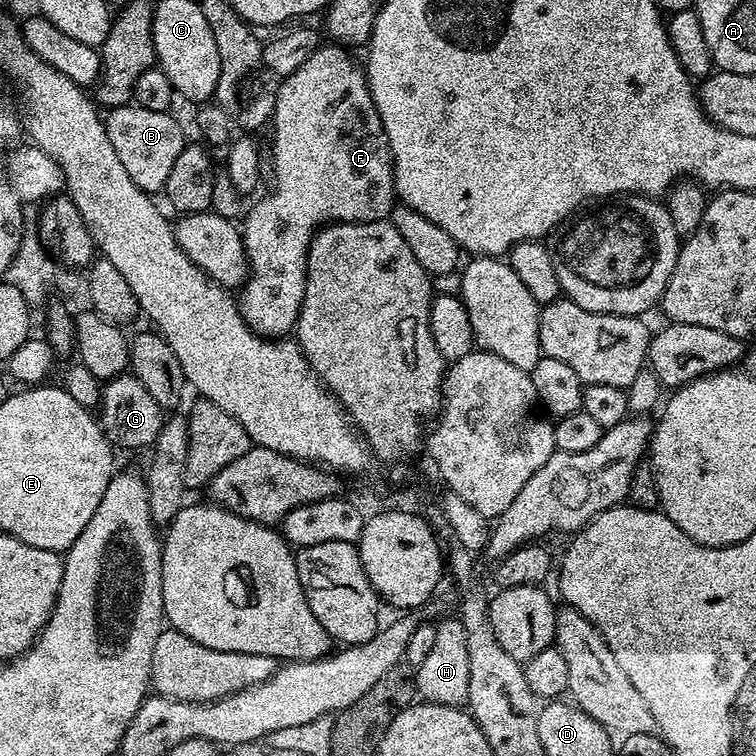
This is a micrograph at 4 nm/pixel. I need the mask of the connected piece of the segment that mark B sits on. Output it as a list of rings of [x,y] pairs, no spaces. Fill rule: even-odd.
[[[139,106],[113,108],[107,113],[104,129],[118,154],[122,166],[126,166],[126,174],[134,178],[142,191],[156,194],[161,191],[170,178],[170,169],[178,162],[178,154],[186,147],[184,132],[178,121],[172,117],[171,111],[155,112]]]

